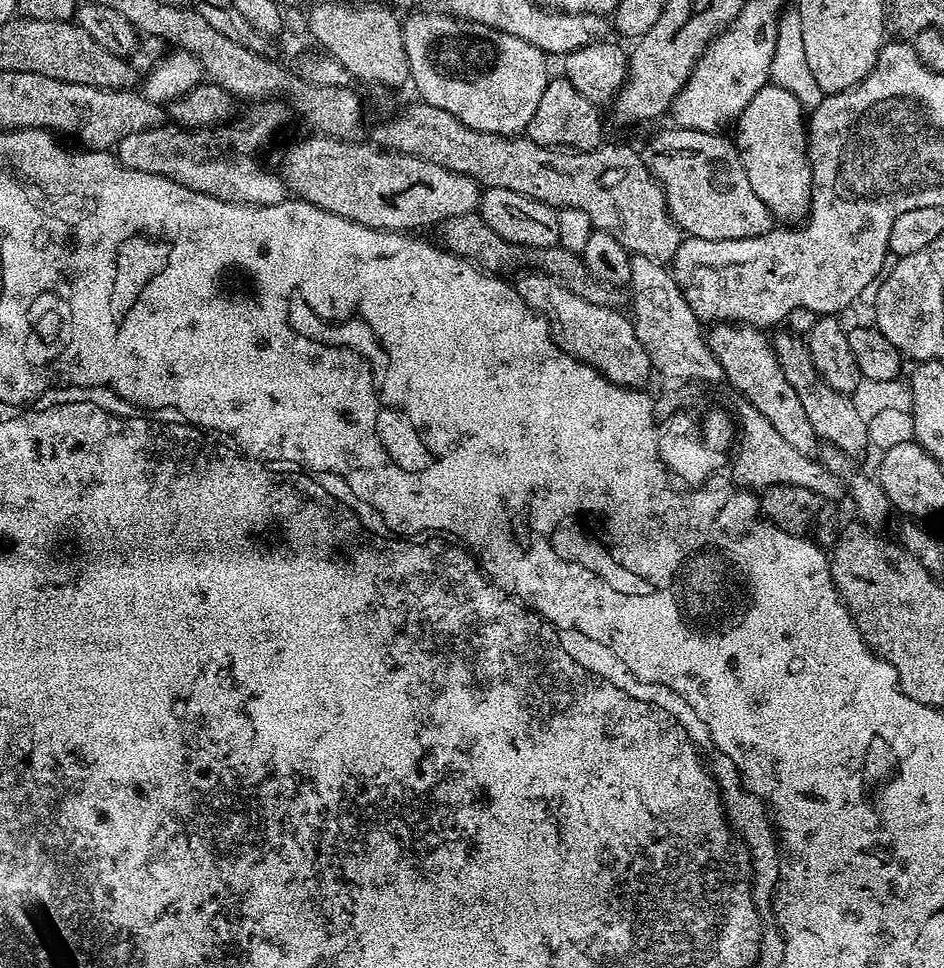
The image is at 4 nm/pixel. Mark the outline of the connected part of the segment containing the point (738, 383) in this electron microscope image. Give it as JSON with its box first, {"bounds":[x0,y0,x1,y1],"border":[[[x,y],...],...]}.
{"bounds":[706,324,818,456],"border":[[[714,324],[707,329],[706,339],[714,358],[718,358],[718,366],[722,366],[724,380],[732,383],[739,395],[745,396],[794,450],[802,450],[802,454],[812,456],[818,448],[818,437],[814,426],[810,426],[810,418],[806,418],[806,409],[798,394],[794,394],[794,386],[786,382],[786,374],[782,374],[780,360],[772,348],[772,341],[761,329],[751,324]]]}

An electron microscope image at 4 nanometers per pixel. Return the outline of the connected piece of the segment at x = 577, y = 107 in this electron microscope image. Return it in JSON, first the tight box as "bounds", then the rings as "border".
{"bounds":[526,78,605,152],"border":[[[563,78],[549,79],[546,90],[542,90],[542,99],[538,102],[538,110],[534,110],[534,118],[530,118],[526,129],[527,139],[533,140],[543,148],[589,152],[601,147],[605,139],[604,128],[600,125],[601,109],[591,104],[570,82]]]}

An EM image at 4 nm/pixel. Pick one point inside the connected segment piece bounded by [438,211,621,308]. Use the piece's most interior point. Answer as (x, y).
(467, 236)

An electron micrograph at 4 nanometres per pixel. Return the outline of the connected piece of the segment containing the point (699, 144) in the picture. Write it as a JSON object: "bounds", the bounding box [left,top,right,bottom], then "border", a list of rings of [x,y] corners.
{"bounds":[644,126,773,240],"border":[[[668,126],[645,148],[644,162],[664,187],[668,213],[681,233],[707,240],[754,238],[773,231],[772,211],[754,194],[735,143],[724,134]]]}

